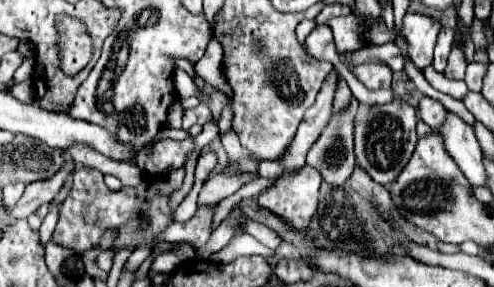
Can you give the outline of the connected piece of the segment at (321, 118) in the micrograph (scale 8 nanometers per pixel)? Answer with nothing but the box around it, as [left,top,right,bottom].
[281,69,339,169]

